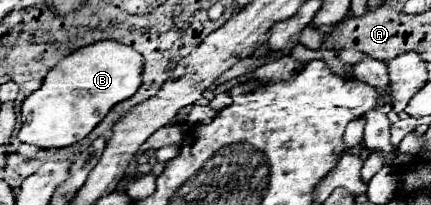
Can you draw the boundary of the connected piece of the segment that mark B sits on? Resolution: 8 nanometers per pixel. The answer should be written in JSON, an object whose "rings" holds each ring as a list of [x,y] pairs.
{"rings":[[[98,41],[64,57],[48,71],[42,87],[24,99],[18,139],[40,149],[70,147],[82,141],[108,111],[132,97],[142,85],[144,59],[132,47],[118,41]]]}

